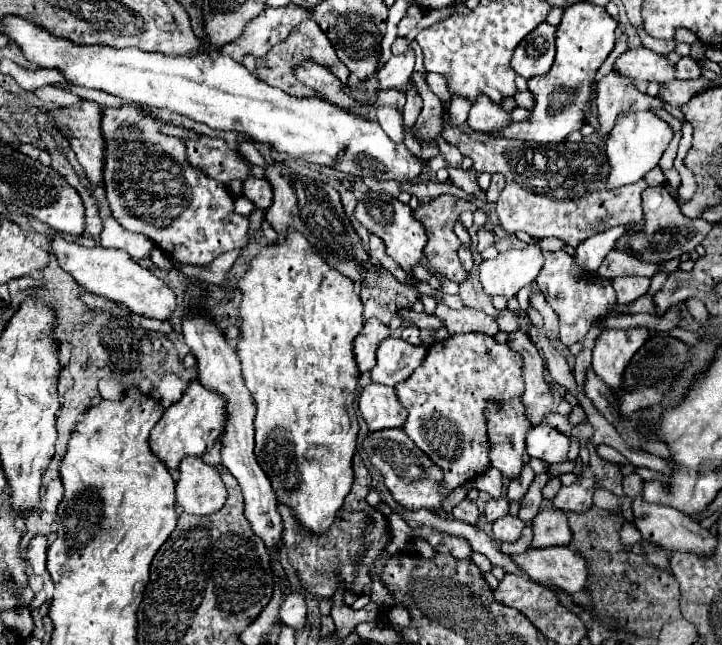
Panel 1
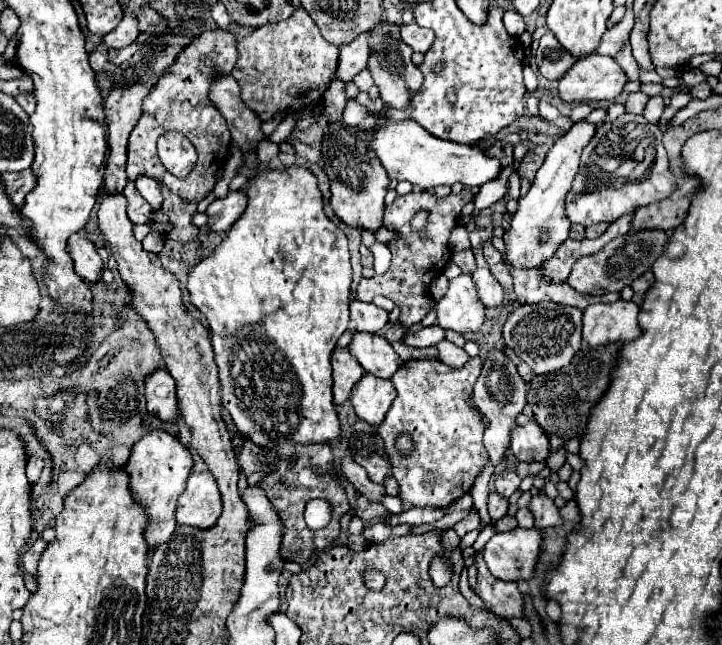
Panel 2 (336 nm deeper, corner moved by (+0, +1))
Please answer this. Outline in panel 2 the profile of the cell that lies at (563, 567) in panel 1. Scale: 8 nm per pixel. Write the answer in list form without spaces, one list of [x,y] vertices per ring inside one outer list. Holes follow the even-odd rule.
[[[517,527],[507,533],[495,533],[483,549],[483,559],[501,581],[529,581],[535,573],[541,545],[543,535],[539,529]]]

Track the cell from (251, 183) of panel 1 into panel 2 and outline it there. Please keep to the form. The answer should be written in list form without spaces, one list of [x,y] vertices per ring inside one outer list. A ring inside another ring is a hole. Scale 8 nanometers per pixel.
[[[229,191],[227,197],[215,199],[205,211],[209,215],[209,227],[213,231],[229,231],[233,221],[237,221],[237,217],[245,211],[245,205],[247,195],[243,191]]]

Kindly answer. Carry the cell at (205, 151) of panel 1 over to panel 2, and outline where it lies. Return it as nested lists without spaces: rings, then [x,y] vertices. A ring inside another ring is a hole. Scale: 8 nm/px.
[[[215,27],[213,31],[201,33],[193,45],[183,49],[179,53],[177,63],[155,83],[151,93],[143,101],[143,115],[137,127],[133,129],[129,137],[127,147],[127,177],[135,181],[139,173],[153,177],[161,181],[165,187],[169,187],[173,193],[181,195],[183,199],[203,199],[215,185],[215,173],[225,167],[225,159],[231,145],[231,135],[227,129],[225,117],[221,117],[221,111],[209,101],[209,85],[213,85],[213,77],[221,77],[221,73],[233,71],[233,65],[237,63],[237,37],[231,31]],[[167,131],[179,131],[183,133],[193,147],[197,149],[199,161],[195,169],[187,175],[187,179],[179,179],[171,175],[157,155],[157,139],[159,133]]]

